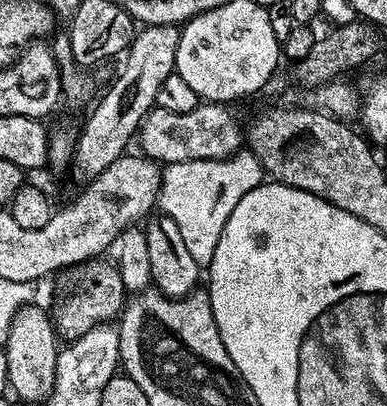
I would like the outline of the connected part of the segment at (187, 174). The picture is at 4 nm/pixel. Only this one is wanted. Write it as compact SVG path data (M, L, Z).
M239 152L232 158L217 158L216 160L192 160L191 162L171 162L163 169L162 172L162 188L156 203L157 209L161 213L166 214L176 222L176 228L180 228L180 236L184 236L184 244L188 244L188 252L192 252L192 260L196 260L199 268L209 267L212 256L216 256L216 244L220 244L220 232L224 232L224 224L228 224L228 216L232 216L232 208L236 208L236 204L240 204L240 200L244 196L248 196L248 192L252 192L252 188L262 185L264 181L264 171L260 160L256 155L249 152Z

